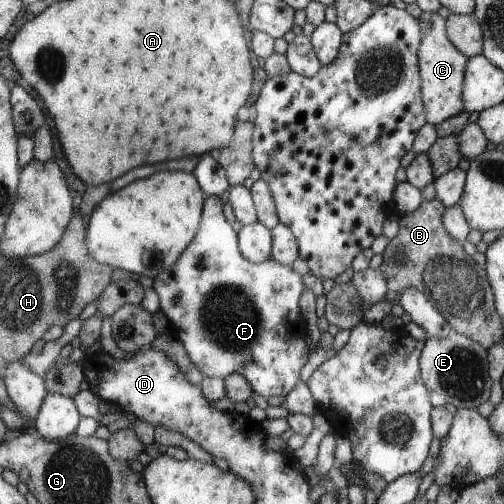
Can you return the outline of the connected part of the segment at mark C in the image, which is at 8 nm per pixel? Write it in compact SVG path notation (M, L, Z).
M423 12L417 18L422 35L418 49L418 66L421 76L421 98L425 110L425 120L433 125L440 124L464 111L462 102L462 84L468 57L458 52L450 42L448 23L437 13Z

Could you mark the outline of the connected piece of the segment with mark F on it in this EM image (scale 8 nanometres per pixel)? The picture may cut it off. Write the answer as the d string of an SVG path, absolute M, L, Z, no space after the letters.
M210 196L210 198L206 200L205 216L201 220L201 230L197 232L197 236L193 242L186 247L181 258L178 259L172 267L167 268L165 271L162 271L160 275L153 278L153 290L156 291L159 296L159 309L168 317L172 328L171 335L183 342L190 360L196 365L196 368L204 374L204 377L224 379L228 375L242 373L242 376L245 376L246 380L252 385L255 394L265 396L267 399L270 398L270 396L285 398L289 392L292 392L294 388L298 386L300 370L302 370L302 366L308 362L308 354L310 354L310 352L308 352L308 344L306 344L306 334L304 334L304 330L300 328L302 318L300 318L300 312L298 312L298 310L300 310L298 300L300 300L300 296L302 296L302 292L304 292L304 282L302 282L302 276L292 270L292 266L282 266L281 262L272 258L260 264L254 264L241 250L238 250L239 238L240 236L236 236L232 224L226 220L226 216L224 216L224 212L222 212L222 202L220 202L220 199L217 196Z

